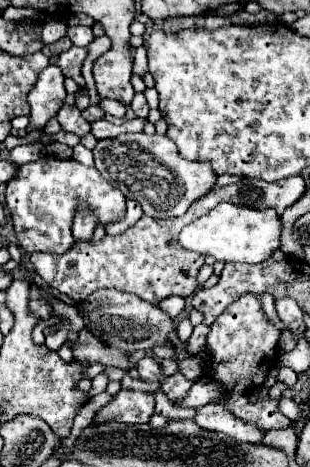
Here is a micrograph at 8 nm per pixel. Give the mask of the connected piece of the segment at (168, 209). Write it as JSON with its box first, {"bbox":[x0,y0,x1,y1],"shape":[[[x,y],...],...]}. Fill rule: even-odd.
{"bbox":[92,134,216,220],"shape":[[[120,134],[110,140],[98,140],[92,152],[94,166],[100,170],[100,174],[112,186],[122,190],[126,198],[136,200],[146,216],[156,220],[182,216],[188,206],[206,194],[216,182],[216,176],[206,162],[186,162],[182,156],[178,156],[178,150],[174,150],[174,142],[160,134]]]}

